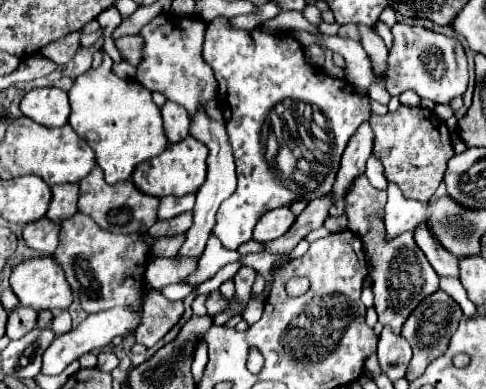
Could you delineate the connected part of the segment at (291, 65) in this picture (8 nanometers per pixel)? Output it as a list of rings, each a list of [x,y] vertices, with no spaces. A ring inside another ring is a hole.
[[[218,16],[208,24],[208,30],[204,36],[202,58],[214,70],[214,76],[218,82],[218,104],[220,104],[222,112],[226,114],[226,130],[228,130],[228,138],[230,138],[232,150],[234,150],[236,174],[238,174],[238,188],[218,208],[218,216],[216,216],[216,224],[212,228],[212,234],[222,242],[224,248],[236,250],[240,244],[244,244],[252,238],[252,228],[264,212],[280,208],[280,206],[290,206],[298,200],[310,202],[316,198],[330,196],[334,186],[334,178],[338,172],[340,156],[346,148],[346,142],[350,140],[354,130],[370,118],[370,96],[360,96],[350,82],[340,80],[340,78],[332,78],[328,74],[324,74],[322,70],[312,68],[304,60],[302,44],[292,34],[264,32],[262,28],[252,28],[252,30],[234,28],[226,16]],[[316,112],[320,112],[324,118],[324,122],[320,122],[320,124],[328,132],[326,144],[330,146],[330,152],[320,152],[318,148],[314,148],[314,144],[312,144],[314,140],[310,140],[310,134],[312,134],[310,124],[312,122],[318,124],[314,118]],[[296,116],[304,116],[304,142],[308,136],[308,142],[310,142],[308,146],[312,146],[310,150],[314,150],[314,166],[308,170],[308,174],[302,170],[296,170],[292,174],[294,178],[286,178],[276,164],[278,154],[274,154],[270,150],[270,146],[272,146],[272,142],[276,142],[276,132],[290,132],[292,128],[296,128],[296,124],[298,124]]]

